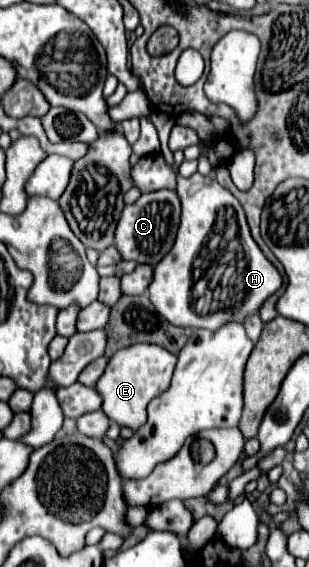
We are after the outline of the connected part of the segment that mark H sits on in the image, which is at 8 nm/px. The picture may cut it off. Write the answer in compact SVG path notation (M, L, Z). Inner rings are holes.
M193 174L191 178L177 176L177 194L183 206L181 226L173 248L155 266L149 300L173 326L207 328L215 332L215 328L227 322L243 324L283 286L279 270L265 258L253 240L239 200L213 178L201 174ZM221 210L223 232L217 230Z

